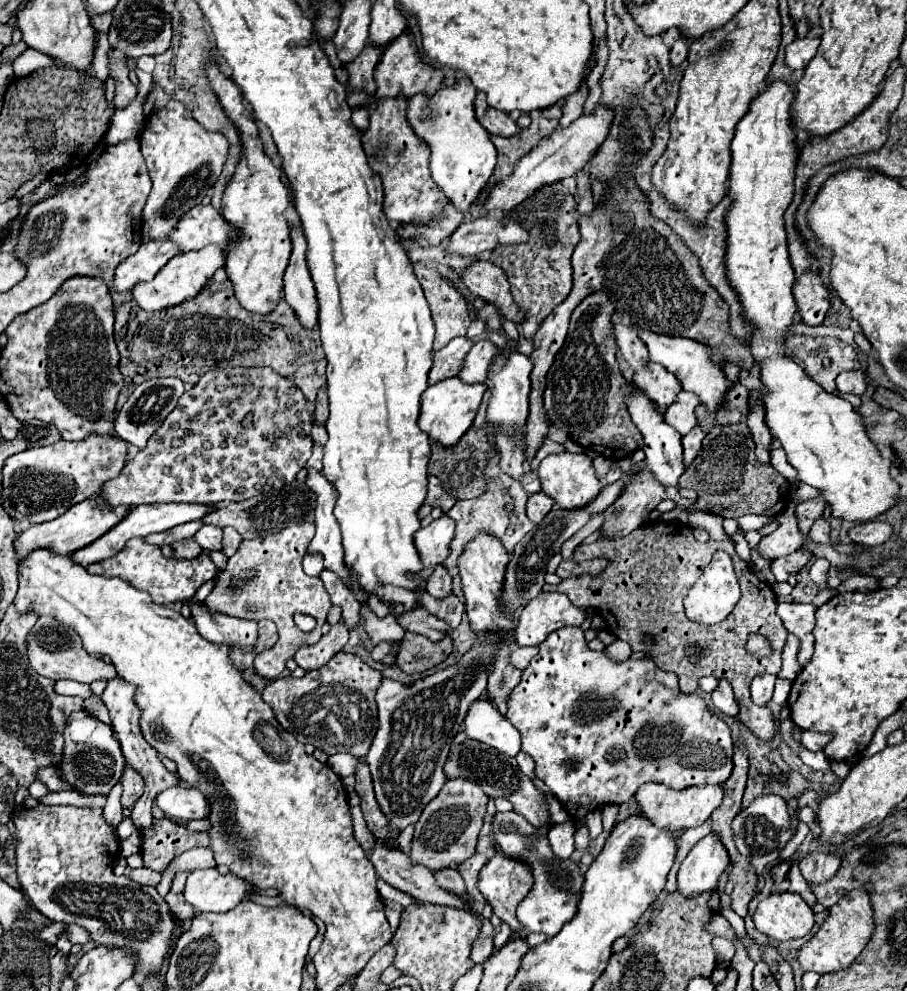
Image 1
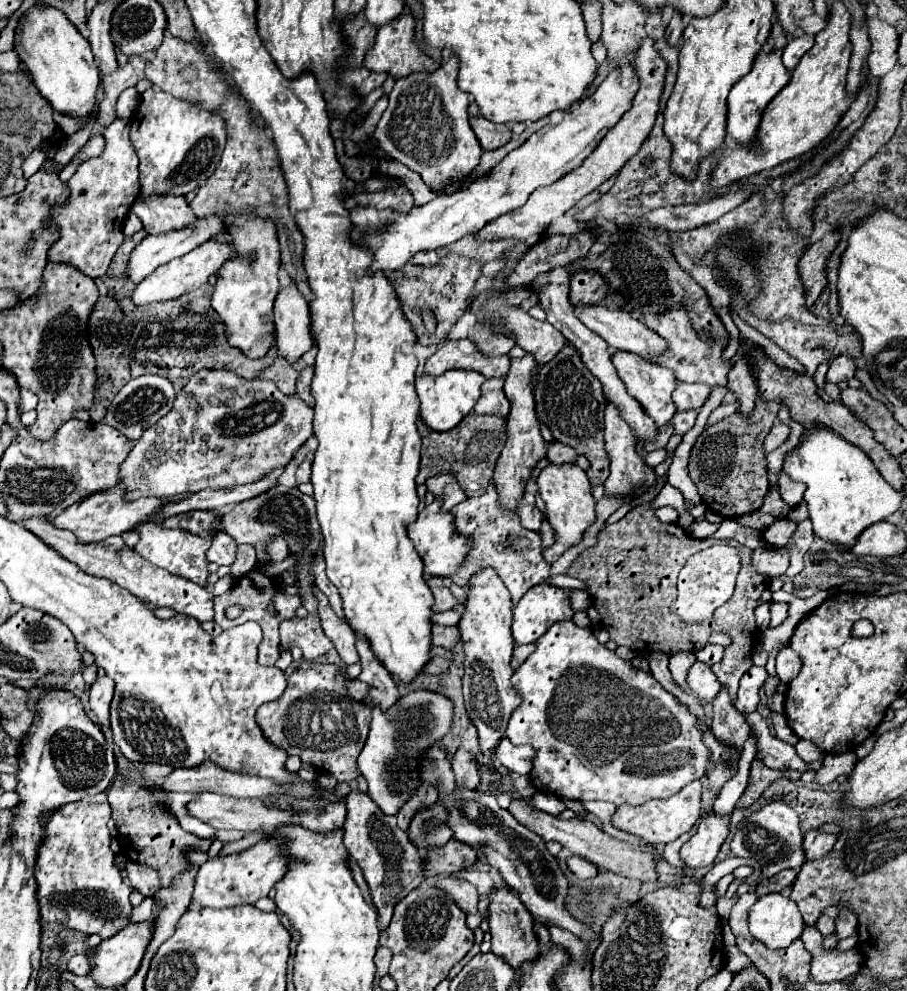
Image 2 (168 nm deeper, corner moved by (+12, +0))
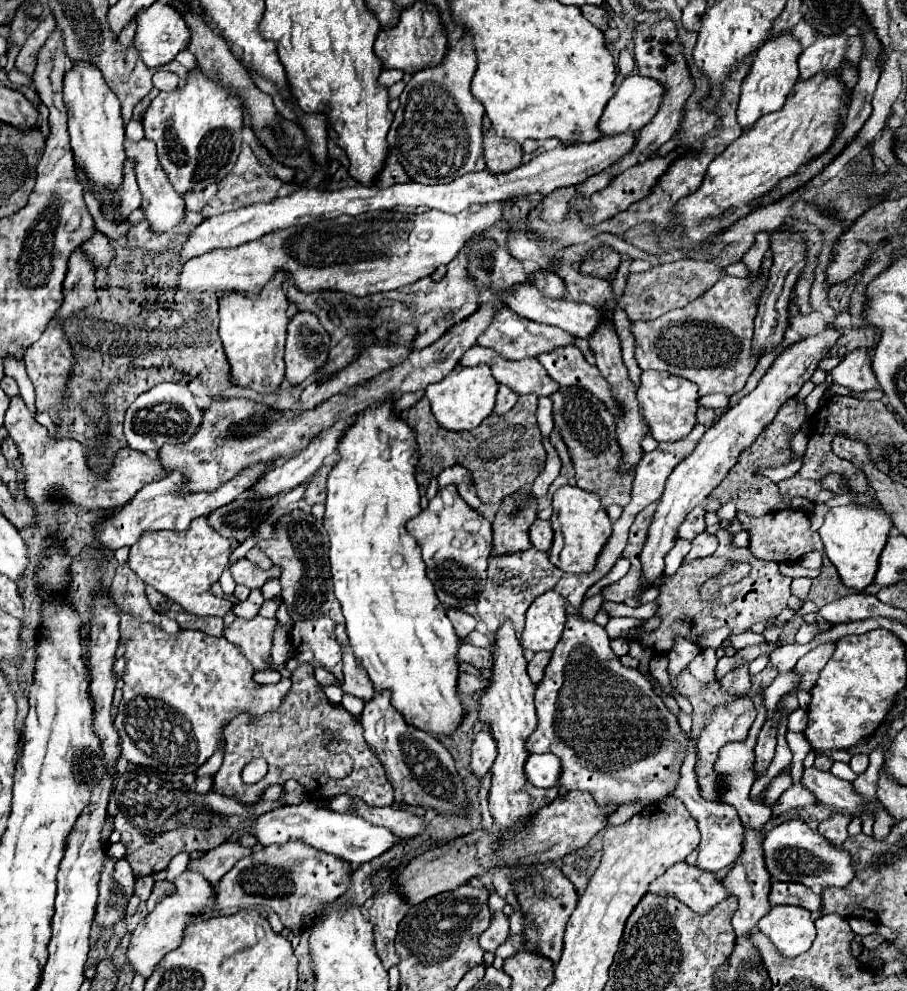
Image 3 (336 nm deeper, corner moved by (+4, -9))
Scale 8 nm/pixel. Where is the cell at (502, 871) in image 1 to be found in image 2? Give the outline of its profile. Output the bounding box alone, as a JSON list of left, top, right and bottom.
[489,887,539,973]

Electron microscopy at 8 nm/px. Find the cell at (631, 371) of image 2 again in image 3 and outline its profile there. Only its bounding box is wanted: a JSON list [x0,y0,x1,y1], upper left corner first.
[637,370,697,442]

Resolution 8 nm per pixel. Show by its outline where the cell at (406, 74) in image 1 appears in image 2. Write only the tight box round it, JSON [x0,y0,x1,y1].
[365,13,437,79]

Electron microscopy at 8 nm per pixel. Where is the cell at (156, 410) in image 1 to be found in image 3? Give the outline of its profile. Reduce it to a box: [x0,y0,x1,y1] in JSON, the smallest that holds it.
[123,382,201,452]

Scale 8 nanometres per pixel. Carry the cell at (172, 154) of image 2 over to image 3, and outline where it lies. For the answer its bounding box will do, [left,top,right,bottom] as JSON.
[143,68,243,196]

